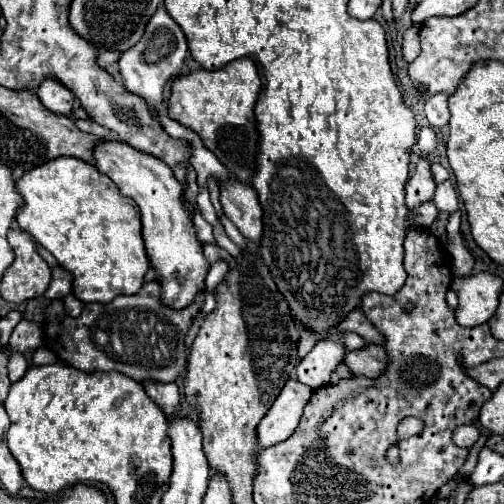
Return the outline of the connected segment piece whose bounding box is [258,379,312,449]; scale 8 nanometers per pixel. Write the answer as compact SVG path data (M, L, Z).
M298 379L286 381L278 399L258 425L258 439L262 449L288 439L296 431L302 417L302 409L308 403L310 395L312 389Z

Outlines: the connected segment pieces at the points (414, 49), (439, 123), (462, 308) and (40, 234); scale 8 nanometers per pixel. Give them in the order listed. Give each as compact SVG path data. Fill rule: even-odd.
M412 25L404 33L404 43L402 43L402 55L406 63L412 63L420 55L420 37L418 37L418 27Z
M436 95L434 99L426 101L424 105L424 113L426 113L426 119L432 127L446 127L448 125L448 119L450 119L450 109L448 109L448 97L446 95Z
M476 273L466 279L454 277L452 289L458 291L456 317L464 327L486 323L500 303L502 279L492 273Z
M58 157L50 163L34 167L24 173L16 191L22 195L24 205L16 213L20 229L30 233L44 249L48 249L56 261L74 275L74 295L84 303L110 303L118 295L134 295L144 283L144 275L150 269L150 259L142 239L142 221L132 199L120 195L114 181L98 173L94 165L74 159Z

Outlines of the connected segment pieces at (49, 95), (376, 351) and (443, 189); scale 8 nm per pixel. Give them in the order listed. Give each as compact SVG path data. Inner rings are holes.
M50 77L44 79L42 85L38 87L36 95L40 97L42 105L58 115L70 115L72 107L74 107L74 95L68 87L64 87L58 79Z
M366 343L366 347L362 347L362 349L348 351L344 363L356 375L374 377L384 371L386 353L384 353L384 347L378 347L374 343Z
M444 181L436 187L436 193L434 193L434 205L438 211L446 211L446 213L454 213L458 209L458 199L456 199L456 193L454 193L454 187L450 181Z

